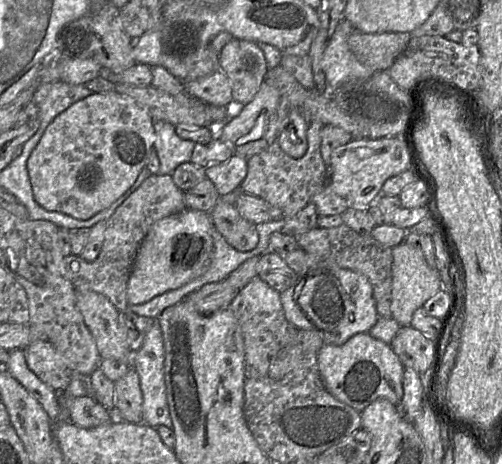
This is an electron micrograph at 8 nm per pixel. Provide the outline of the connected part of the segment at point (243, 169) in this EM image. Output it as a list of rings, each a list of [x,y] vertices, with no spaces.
[[[232,153],[226,161],[208,165],[205,173],[219,195],[223,196],[240,189],[240,184],[247,173],[247,158]]]

